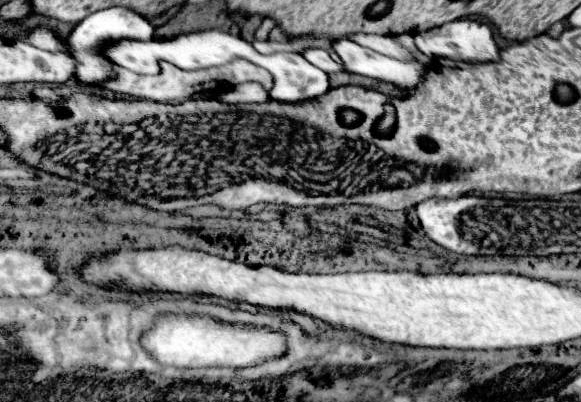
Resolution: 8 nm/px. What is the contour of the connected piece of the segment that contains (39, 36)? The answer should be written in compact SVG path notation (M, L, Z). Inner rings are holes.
M36 27L36 29L32 29L26 37L20 37L20 39L26 41L26 43L30 43L30 45L34 45L34 47L44 49L44 51L54 51L54 53L72 55L68 43L58 41L56 35L54 35L50 29L46 29L46 27Z

